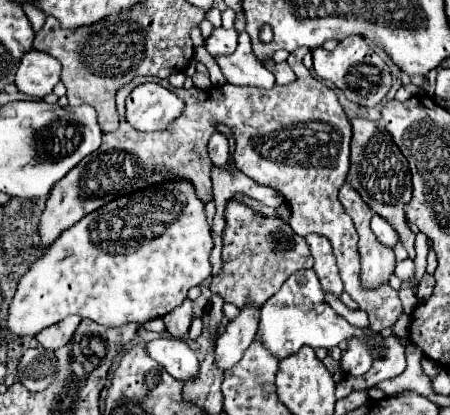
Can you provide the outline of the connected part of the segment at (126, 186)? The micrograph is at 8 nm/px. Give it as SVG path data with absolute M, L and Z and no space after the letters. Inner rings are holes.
M302 65L302 75L290 85L292 93L264 93L260 99L258 87L236 87L226 83L224 91L212 87L210 91L200 91L196 87L172 88L168 81L158 77L136 77L132 83L122 87L116 95L116 105L120 113L120 127L114 133L104 133L104 141L98 151L90 153L70 175L62 177L50 191L46 209L40 219L42 245L52 245L62 231L78 223L84 215L100 209L116 197L144 191L148 187L162 185L170 179L186 179L194 185L196 195L208 203L212 201L212 163L208 157L208 141L216 125L226 125L236 141L234 157L236 165L256 183L278 189L292 209L288 225L296 235L318 233L324 235L336 255L344 291L364 309L370 317L370 329L382 331L392 327L402 315L402 303L398 293L384 283L378 289L364 289L360 285L360 257L358 257L358 233L350 215L338 201L338 191L346 181L350 169L350 137L352 127L342 111L335 90L322 84L310 75ZM142 83L158 83L172 90L184 103L184 113L180 119L172 121L168 129L154 133L140 133L124 117L126 95ZM306 123L318 123L318 127L298 127Z

